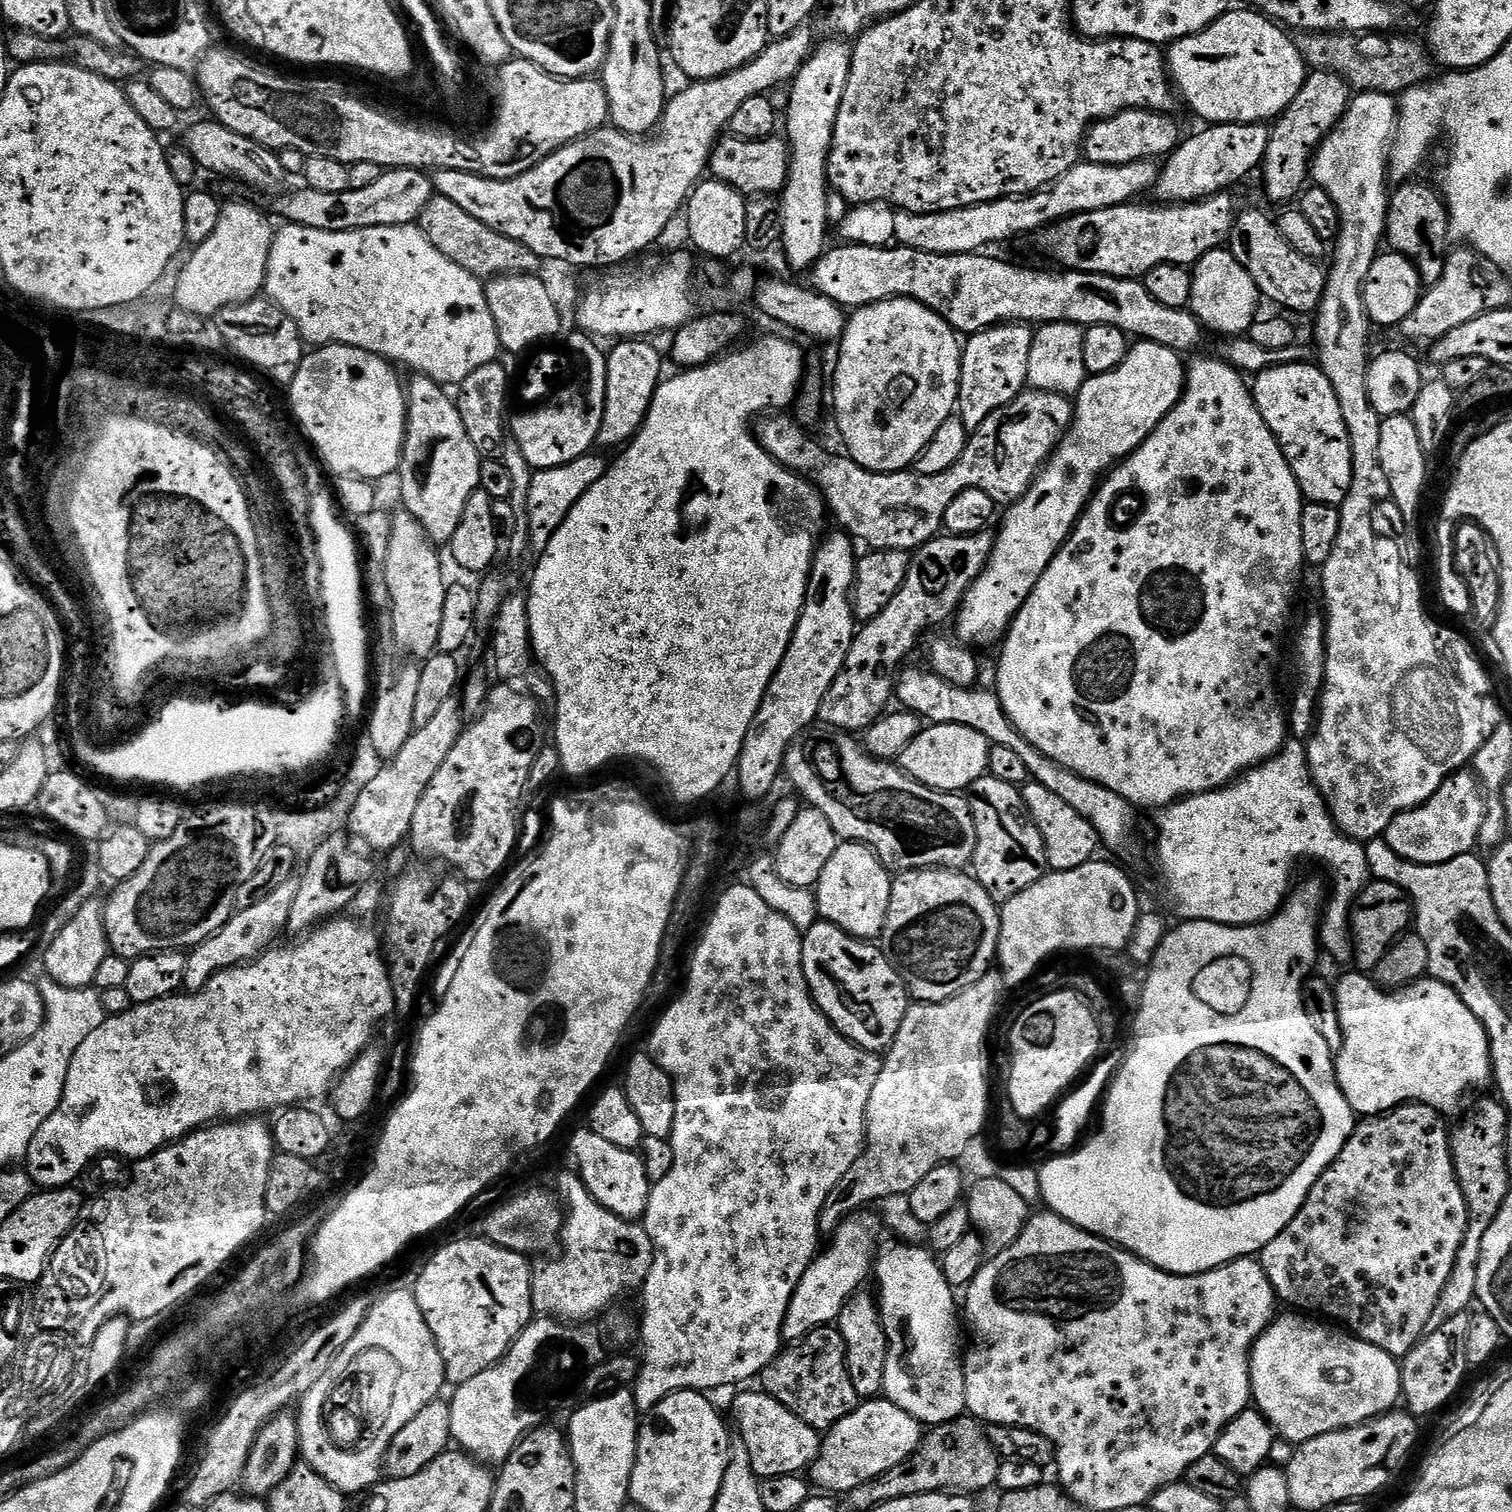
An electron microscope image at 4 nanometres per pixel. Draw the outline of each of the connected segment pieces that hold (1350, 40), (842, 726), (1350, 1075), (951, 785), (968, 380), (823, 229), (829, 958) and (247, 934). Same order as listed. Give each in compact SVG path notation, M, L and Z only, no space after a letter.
M1302 32L1295 35L1296 48L1304 57L1305 64L1315 71L1334 72L1343 77L1357 93L1374 92L1399 96L1406 89L1427 83L1436 70L1435 61L1428 50L1408 38L1396 38L1389 42L1388 50L1372 56L1358 48L1359 40L1351 33Z
M988 530L969 536L937 534L933 540L927 540L911 553L906 578L898 594L886 602L882 614L874 614L874 618L859 625L850 654L846 654L846 662L838 678L834 678L826 698L820 704L818 720L821 725L860 734L879 716L885 715L889 707L887 704L893 703L896 677L907 661L904 659L915 650L920 635L931 624L951 621L955 617L966 590L970 590L978 574L982 574L993 543L993 533Z
M1351 970L1340 981L1335 981L1334 991L1336 994L1336 1005L1338 1006L1338 1018L1342 1026L1342 1034L1344 1040L1340 1044L1338 1051L1334 1056L1336 1066L1336 1080L1340 1083L1340 1089L1344 1097L1350 1102L1353 1112L1360 1118L1375 1118L1383 1116L1392 1111L1394 1108L1400 1107L1402 1104L1425 1104L1434 1110L1438 1110L1442 1114L1449 1114L1464 1100L1464 1095L1471 1088L1480 1088L1484 1083L1493 1079L1492 1070L1492 1052L1488 1049L1488 1035L1482 1026L1482 1022L1478 1018L1474 1018L1474 1014L1470 1010L1470 1006L1466 1006L1466 1002L1462 1002L1462 998L1450 986L1446 986L1440 980L1425 978L1416 980L1412 984L1406 985L1405 988L1397 988L1395 990L1385 990L1376 983L1375 979L1368 980L1363 971Z
M933 724L921 727L920 732L902 750L898 764L911 780L939 792L963 793L975 780L988 771L988 739L970 726L957 724Z
M1005 322L973 332L963 341L958 415L969 430L982 426L994 410L1014 402L1014 398L1025 391L1033 333L1027 324Z
M844 38L821 39L812 49L810 58L798 70L798 74L790 81L788 92L788 181L779 197L782 206L782 238L780 244L784 248L784 256L792 268L811 270L829 247L828 241L828 155L832 149L834 126L838 122L838 106L842 106L842 94L846 90L846 78L850 78L850 62L853 45Z
M817 922L802 936L802 970L812 1001L847 1040L853 1040L858 1047L877 1054L891 1046L898 1034L898 1026L902 1026L902 1018L906 1018L910 997L904 979L875 943L854 938L833 924Z
M299 879L287 880L278 886L277 890L268 894L261 902L254 906L239 909L210 939L204 940L199 947L193 949L186 962L186 978L184 988L189 993L200 991L208 984L208 980L217 972L239 966L253 958L263 955L287 929L290 909L294 904L294 897L298 894Z

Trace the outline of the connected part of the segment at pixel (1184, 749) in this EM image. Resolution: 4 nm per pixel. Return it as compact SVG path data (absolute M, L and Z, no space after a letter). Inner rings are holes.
M1223 358L1196 360L1193 364L1189 363L1186 368L1184 393L1180 395L1180 401L1174 406L1174 410L1170 410L1170 414L1166 414L1166 418L1162 418L1162 422L1158 422L1158 426L1148 435L1146 442L1142 442L1142 446L1138 446L1135 452L1124 457L1115 468L1107 473L1106 479L1097 487L1092 499L1089 500L1083 516L1076 523L1072 533L1068 535L1068 540L1057 550L1056 557L1052 559L1050 566L1046 566L1042 578L1038 578L1038 586L1034 586L1030 598L1026 598L1026 602L1018 610L1018 614L1012 620L1012 625L1008 628L1002 643L999 645L999 648L1001 647L1000 665L996 668L994 690L1000 695L1000 701L1010 718L1010 722L1022 734L1022 738L1026 738L1032 746L1038 746L1038 750L1042 750L1042 754L1046 754L1046 758L1066 766L1066 770L1074 770L1074 774L1078 774L1090 782L1098 782L1102 786L1106 786L1106 790L1114 790L1114 794L1122 794L1122 798L1126 798L1141 810L1147 810L1147 808L1163 810L1169 804L1175 804L1177 800L1185 796L1206 794L1216 788L1224 788L1233 780L1243 776L1249 768L1257 768L1259 764L1265 764L1267 760L1284 751L1284 745L1290 736L1290 716L1286 711L1286 700L1280 697L1280 688L1276 685L1276 667L1280 664L1280 647L1284 644L1284 635L1287 634L1288 623L1292 620L1292 599L1296 596L1296 583L1300 580L1300 571L1305 571L1306 568L1302 554L1302 510L1304 505L1305 501L1301 497L1300 487L1282 454L1279 442L1266 426L1262 414L1258 414L1258 406L1252 397L1249 381L1237 368L1232 367ZM1127 492L1137 492L1138 495L1145 496L1148 501L1145 502L1140 517L1129 528L1115 528L1112 525L1112 507L1115 506L1116 499L1126 495Z

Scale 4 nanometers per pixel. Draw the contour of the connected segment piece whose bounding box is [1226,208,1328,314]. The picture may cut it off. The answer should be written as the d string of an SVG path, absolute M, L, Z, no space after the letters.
M1248 208L1239 213L1230 230L1227 249L1242 262L1246 274L1254 278L1256 289L1261 296L1274 298L1283 310L1292 312L1315 313L1322 302L1324 287L1328 281L1328 273L1323 263L1306 258L1282 238L1275 219L1256 208Z

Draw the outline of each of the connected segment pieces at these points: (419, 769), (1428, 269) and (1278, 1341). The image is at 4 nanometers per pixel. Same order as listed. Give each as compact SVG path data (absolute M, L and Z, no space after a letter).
M451 698L443 702L435 712L434 718L426 726L413 731L406 746L402 746L402 750L383 765L366 790L358 795L358 802L354 804L347 823L347 827L352 828L351 835L365 840L373 848L373 853L388 854L399 849L400 843L403 840L405 843L409 839L414 822L414 810L418 810L418 802L422 802L426 786L430 786L434 774L438 774L438 766L442 766L442 762L446 762L447 756L450 755L450 750L454 750L465 727L466 720L462 715L461 701Z
M1412 178L1401 183L1400 188L1388 197L1388 213L1386 214L1386 226L1384 227L1384 240L1391 251L1402 254L1413 264L1420 275L1421 285L1427 286L1438 282L1442 278L1442 270L1448 261L1450 251L1450 233L1448 230L1448 207L1444 205L1443 195L1436 192L1428 184L1423 184L1420 178Z
M1308 1314L1292 1315L1296 1316L1277 1315L1252 1348L1252 1398L1255 1407L1271 1422L1279 1439L1299 1446L1310 1438L1364 1424L1397 1407L1402 1396L1401 1365L1397 1357L1323 1319Z

